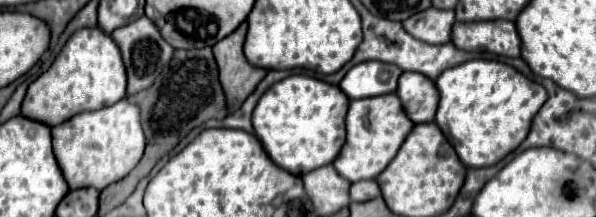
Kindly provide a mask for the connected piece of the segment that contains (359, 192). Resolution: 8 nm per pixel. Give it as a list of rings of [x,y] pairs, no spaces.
[[[357,181],[351,185],[349,189],[349,197],[351,201],[369,201],[369,199],[375,199],[379,197],[381,191],[379,191],[379,185],[375,181]]]

